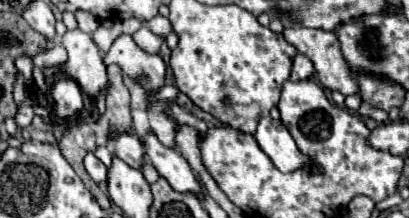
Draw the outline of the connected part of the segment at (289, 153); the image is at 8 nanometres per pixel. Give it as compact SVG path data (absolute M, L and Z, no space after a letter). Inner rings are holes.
M270 115L260 119L254 139L282 173L290 173L296 169L308 169L312 173L322 173L322 167L296 147L284 123L272 119Z

